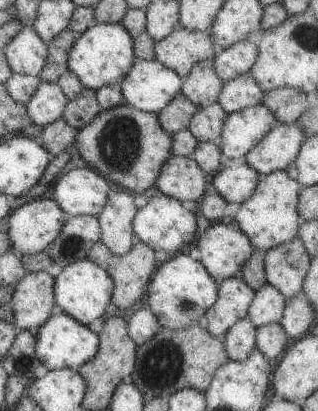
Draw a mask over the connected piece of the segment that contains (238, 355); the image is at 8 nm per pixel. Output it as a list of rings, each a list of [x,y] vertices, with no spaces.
[[[245,317],[238,319],[221,337],[229,360],[239,361],[254,350],[256,327]]]

